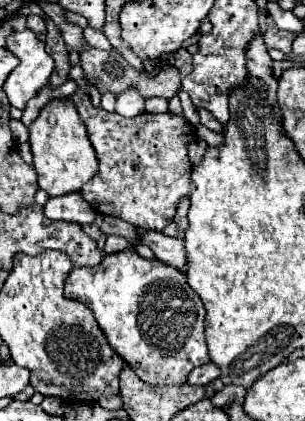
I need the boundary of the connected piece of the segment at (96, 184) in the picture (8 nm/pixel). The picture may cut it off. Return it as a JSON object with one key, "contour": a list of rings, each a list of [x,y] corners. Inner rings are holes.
{"contour":[[[82,91],[72,101],[88,129],[100,165],[96,177],[82,185],[82,197],[100,215],[118,217],[136,229],[162,231],[174,219],[180,199],[194,191],[190,183],[192,163],[186,151],[188,143],[196,137],[194,127],[184,117],[170,113],[142,113],[126,119],[118,113],[96,109]]]}

